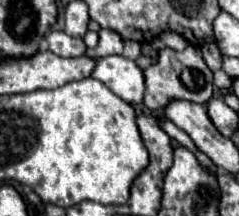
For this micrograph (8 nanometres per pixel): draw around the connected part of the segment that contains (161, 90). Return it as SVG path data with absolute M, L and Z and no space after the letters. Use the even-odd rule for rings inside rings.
M189 44L183 52L175 52L169 48L161 50L159 62L145 68L143 76L145 76L143 104L153 112L161 112L173 98L207 104L209 98L213 96L213 72L207 68L203 56L201 56L201 48L193 46L193 44Z

